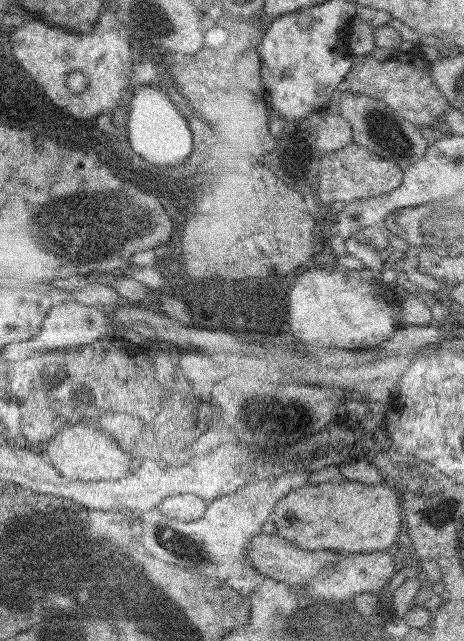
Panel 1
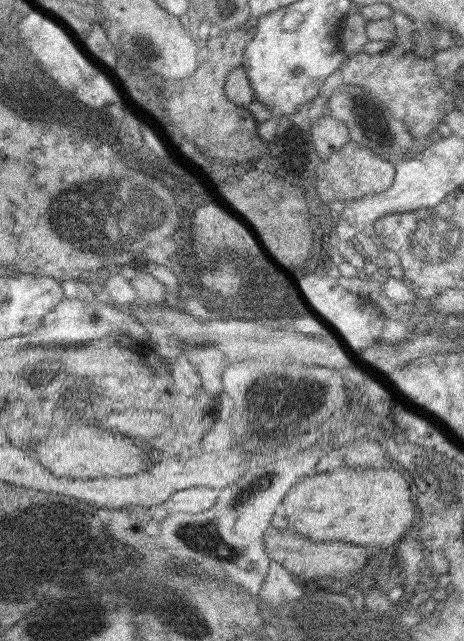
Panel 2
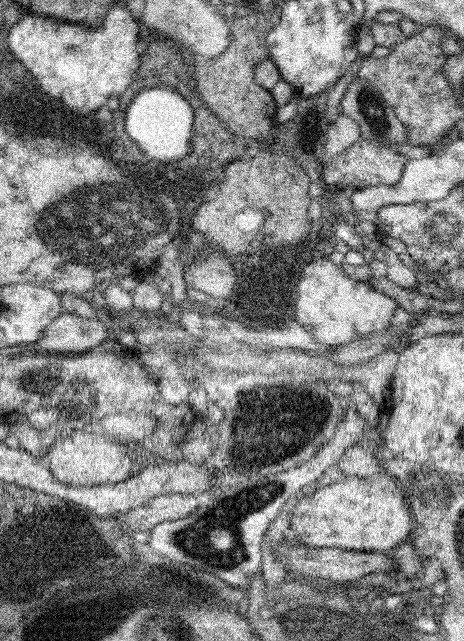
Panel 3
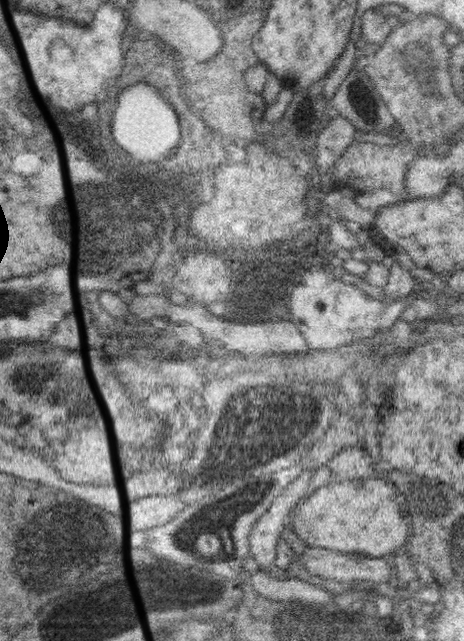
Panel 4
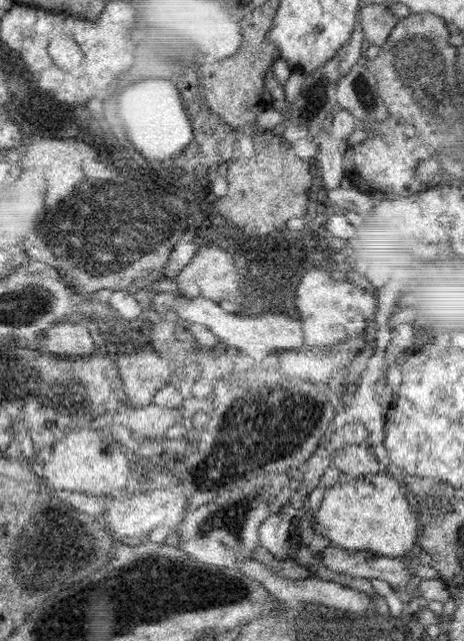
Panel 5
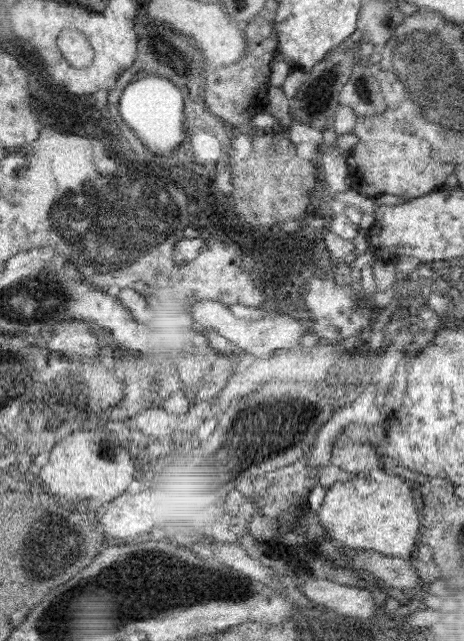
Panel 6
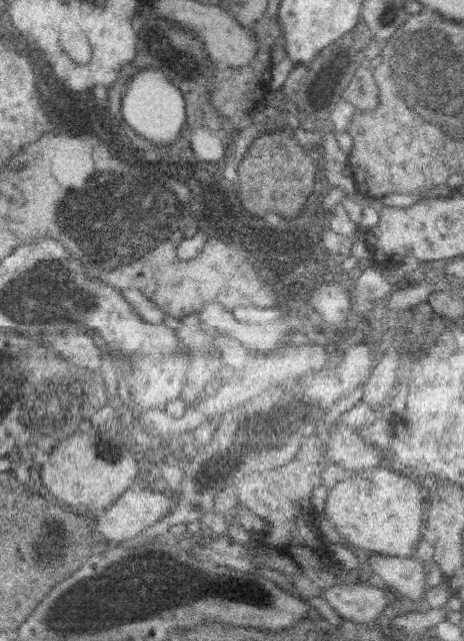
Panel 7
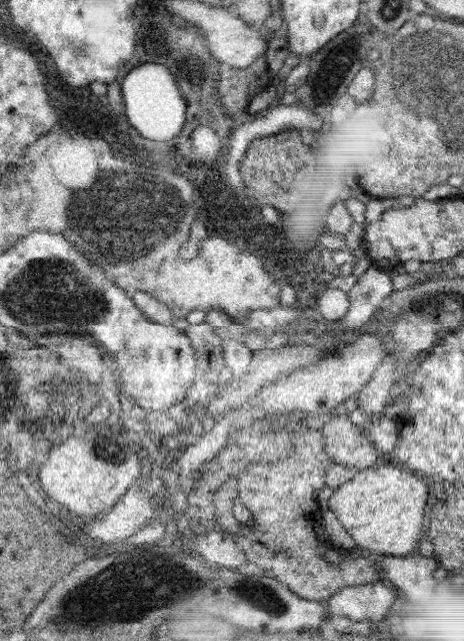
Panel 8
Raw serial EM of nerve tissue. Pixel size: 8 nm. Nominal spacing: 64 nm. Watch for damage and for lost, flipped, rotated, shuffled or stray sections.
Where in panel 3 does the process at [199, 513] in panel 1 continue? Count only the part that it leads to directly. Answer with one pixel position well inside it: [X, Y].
[175, 506]

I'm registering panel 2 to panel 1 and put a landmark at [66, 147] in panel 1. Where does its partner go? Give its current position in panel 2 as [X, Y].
[78, 139]

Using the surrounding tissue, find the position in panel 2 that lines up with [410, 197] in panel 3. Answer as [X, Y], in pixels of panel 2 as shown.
[404, 206]

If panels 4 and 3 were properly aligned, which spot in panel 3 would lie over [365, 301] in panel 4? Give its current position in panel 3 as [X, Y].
[366, 295]

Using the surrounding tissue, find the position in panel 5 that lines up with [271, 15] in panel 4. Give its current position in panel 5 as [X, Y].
[280, 8]

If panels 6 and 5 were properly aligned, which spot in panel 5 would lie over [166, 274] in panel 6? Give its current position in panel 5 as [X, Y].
[164, 275]

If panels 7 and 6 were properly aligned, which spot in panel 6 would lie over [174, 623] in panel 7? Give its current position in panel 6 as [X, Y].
[174, 623]

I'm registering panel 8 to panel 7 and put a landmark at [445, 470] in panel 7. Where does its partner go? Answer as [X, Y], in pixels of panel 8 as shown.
[445, 470]

